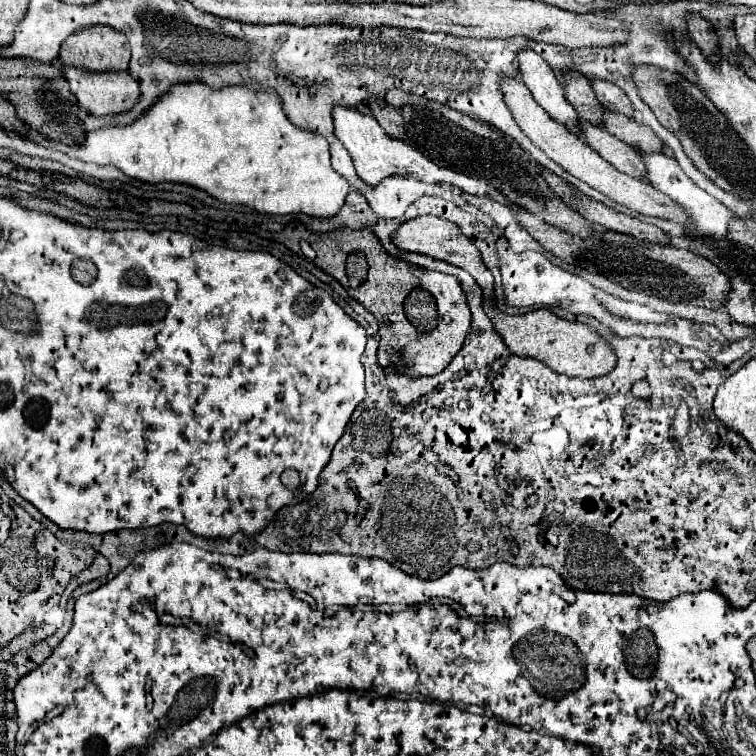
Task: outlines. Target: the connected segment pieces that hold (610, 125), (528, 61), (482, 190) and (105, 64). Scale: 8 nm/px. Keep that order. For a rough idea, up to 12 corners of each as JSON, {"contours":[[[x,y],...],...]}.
{"contours":[[[604,108],[602,122],[612,136],[642,152],[660,152],[654,130]],[[534,50],[518,52],[520,78],[558,122],[578,130],[554,70]],[[334,106],[336,138],[358,176],[388,176],[488,194],[484,180],[436,166],[376,118]],[[94,24],[62,42],[60,62],[92,72],[126,70],[122,32]]]}

